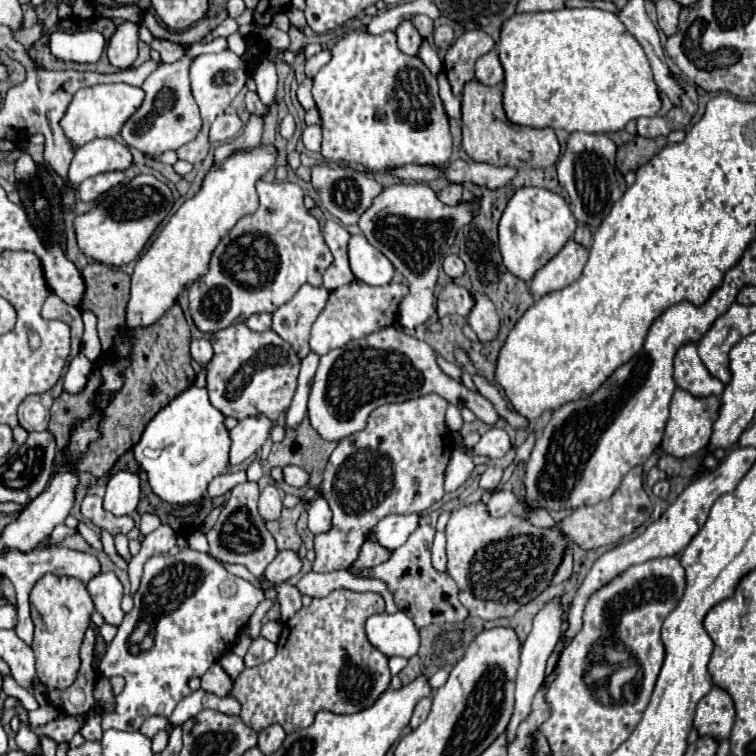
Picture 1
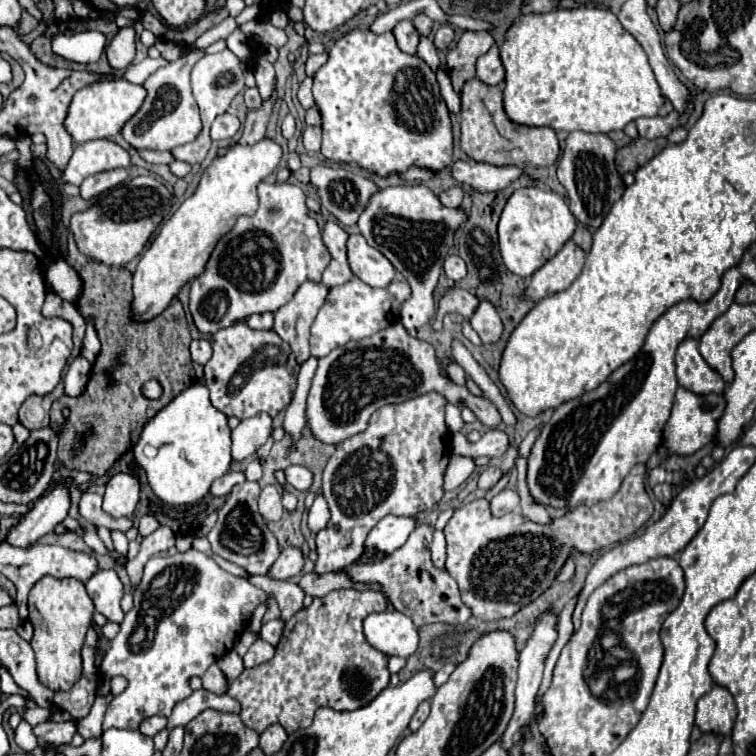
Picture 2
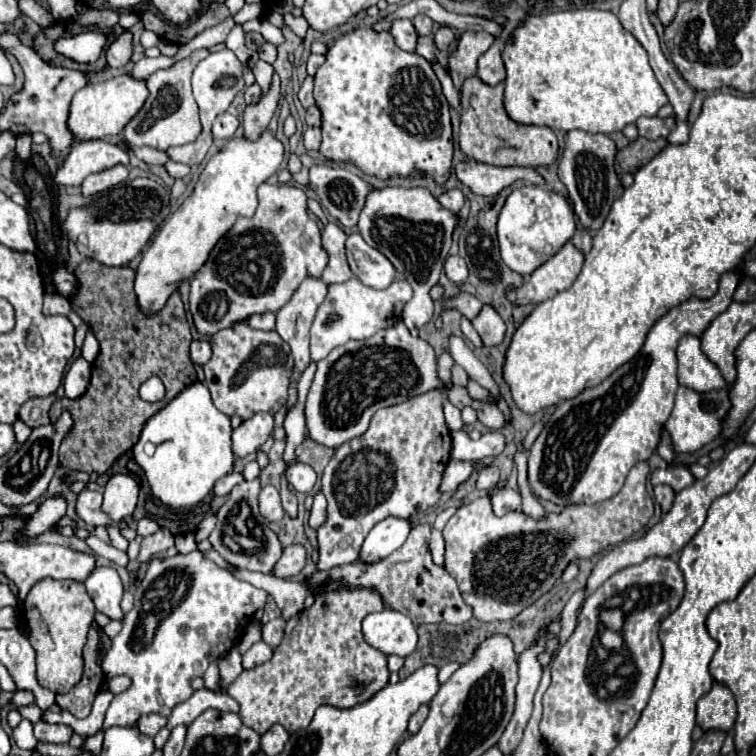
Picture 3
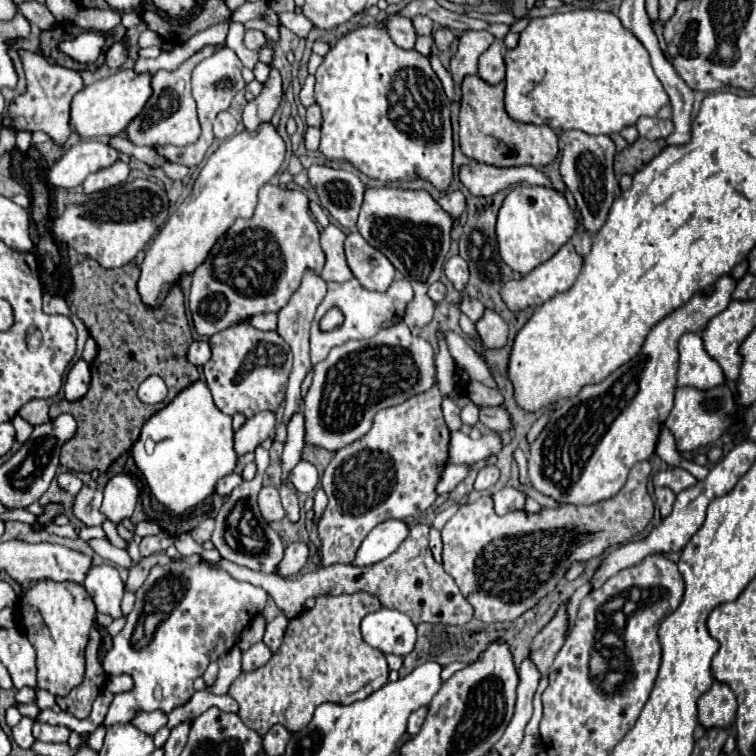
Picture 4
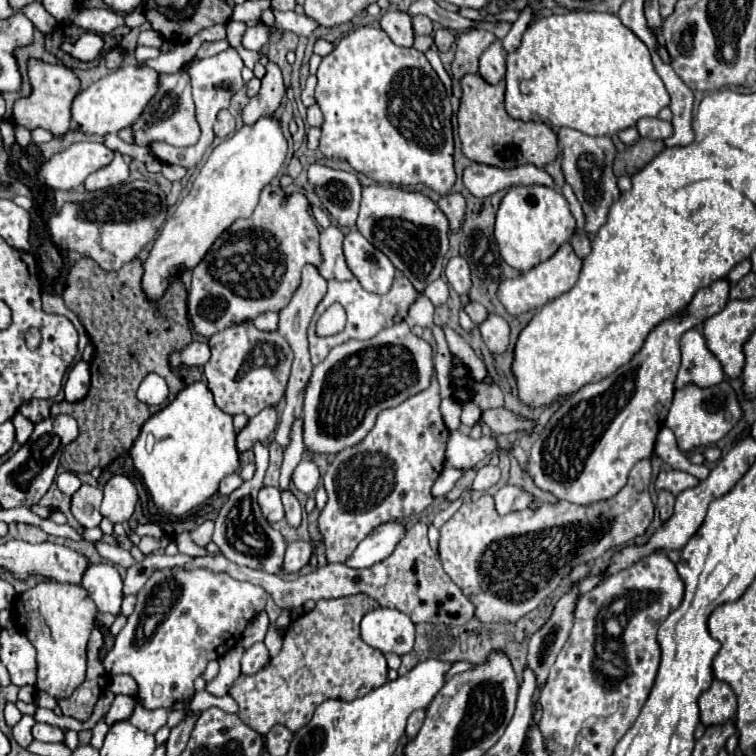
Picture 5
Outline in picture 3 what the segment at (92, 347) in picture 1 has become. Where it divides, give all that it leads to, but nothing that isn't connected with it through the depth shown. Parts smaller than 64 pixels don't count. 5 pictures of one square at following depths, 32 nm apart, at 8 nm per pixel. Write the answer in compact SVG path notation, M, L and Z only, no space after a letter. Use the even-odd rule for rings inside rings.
M90 328L88 334L86 334L86 340L84 340L84 346L82 346L82 356L88 362L94 362L94 358L98 356L98 352L100 352L100 344L98 344L96 336L92 334L92 328Z

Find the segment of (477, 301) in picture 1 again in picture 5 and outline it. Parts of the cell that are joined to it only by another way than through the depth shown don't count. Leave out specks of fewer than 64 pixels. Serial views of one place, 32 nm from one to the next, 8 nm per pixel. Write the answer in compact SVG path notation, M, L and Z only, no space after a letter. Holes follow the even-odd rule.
M488 314L486 320L482 324L478 324L478 328L480 328L480 334L482 334L490 352L502 354L506 350L510 328L504 318L500 318L496 314Z

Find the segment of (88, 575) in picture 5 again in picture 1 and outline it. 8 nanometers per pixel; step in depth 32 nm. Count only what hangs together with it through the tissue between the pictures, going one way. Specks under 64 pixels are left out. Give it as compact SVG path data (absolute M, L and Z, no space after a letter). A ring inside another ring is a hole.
M102 572L88 582L88 592L94 600L96 610L102 614L106 624L120 626L124 612L120 608L122 602L122 584L114 572Z

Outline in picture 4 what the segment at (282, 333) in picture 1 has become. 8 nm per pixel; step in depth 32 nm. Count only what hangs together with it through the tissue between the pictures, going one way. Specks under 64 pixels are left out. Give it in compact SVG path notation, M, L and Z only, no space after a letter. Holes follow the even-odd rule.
M308 270L308 272L304 274L304 278L302 278L300 288L292 294L290 302L278 312L278 328L276 328L276 332L290 344L292 354L294 354L294 368L292 368L292 374L290 374L290 380L288 380L288 392L286 392L286 402L284 402L284 422L282 422L282 426L276 430L276 436L274 436L274 440L280 440L280 442L286 440L286 422L288 422L288 418L290 418L296 410L300 410L300 406L302 406L300 382L304 380L306 372L312 368L310 352L308 352L308 330L310 330L310 324L312 324L312 320L314 320L314 314L316 314L318 304L324 300L324 294L326 294L326 282L324 282L320 276L316 276L316 274L312 274L312 272Z

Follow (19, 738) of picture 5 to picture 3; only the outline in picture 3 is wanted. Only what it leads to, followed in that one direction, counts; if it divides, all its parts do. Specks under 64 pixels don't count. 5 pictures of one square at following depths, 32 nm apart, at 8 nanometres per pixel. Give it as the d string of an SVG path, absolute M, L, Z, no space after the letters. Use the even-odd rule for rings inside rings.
M22 720L22 722L14 728L14 740L16 740L16 744L18 744L20 748L24 748L24 750L34 750L34 748L36 748L38 740L36 740L36 736L32 734L32 724L30 724L28 720Z

